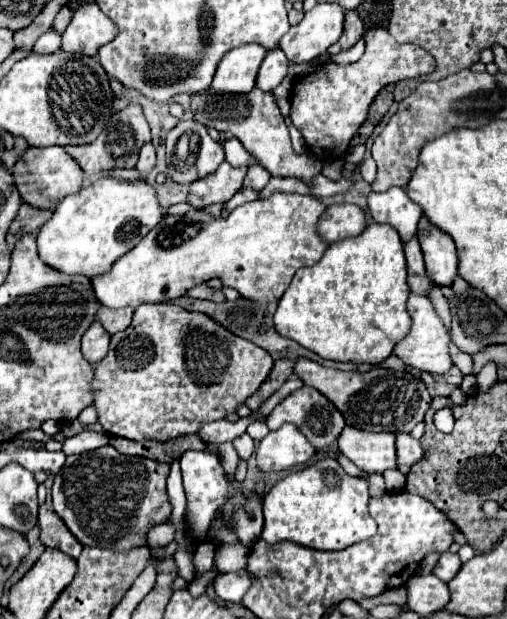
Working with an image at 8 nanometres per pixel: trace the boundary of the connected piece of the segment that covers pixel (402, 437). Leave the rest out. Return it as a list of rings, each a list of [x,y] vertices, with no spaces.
[[[398,434],[396,436],[396,452],[398,452],[398,466],[402,466],[402,464],[412,466],[424,454],[420,440],[414,440],[410,434]]]

